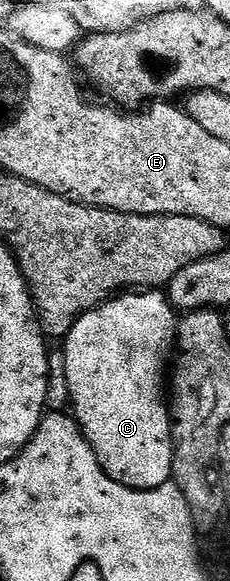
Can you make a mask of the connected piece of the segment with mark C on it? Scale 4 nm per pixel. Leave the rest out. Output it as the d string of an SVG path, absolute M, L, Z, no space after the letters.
M132 290L127 294L121 294L107 300L92 312L87 312L81 316L68 335L63 337L64 344L64 376L68 379L68 392L72 395L72 408L76 423L84 432L84 437L90 442L102 470L111 480L117 480L120 484L125 484L128 488L137 488L145 492L154 490L158 486L169 483L172 480L172 417L170 415L169 405L166 403L166 368L164 372L164 363L169 363L170 357L174 352L176 343L176 325L178 323L177 309L172 307L168 301L167 295L160 290Z

